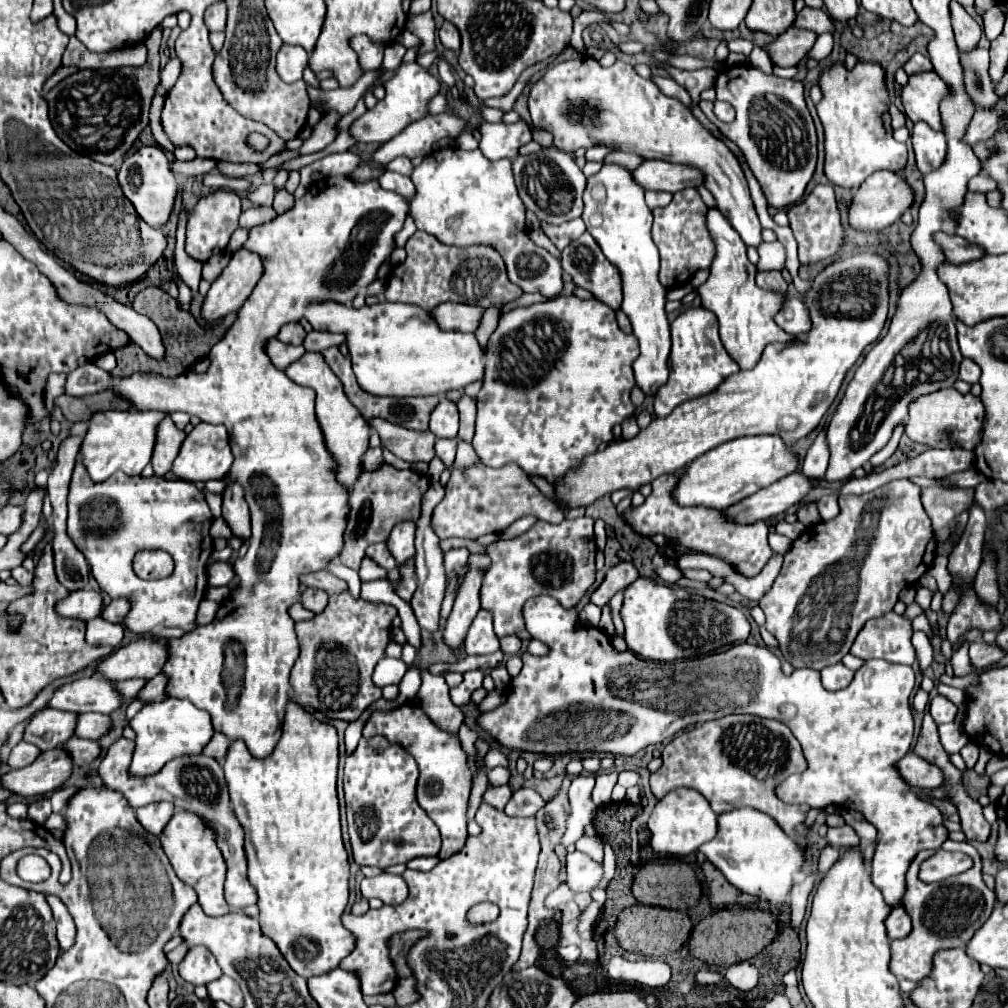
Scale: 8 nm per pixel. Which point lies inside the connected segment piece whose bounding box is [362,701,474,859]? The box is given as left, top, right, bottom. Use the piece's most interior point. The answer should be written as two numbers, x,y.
445,781

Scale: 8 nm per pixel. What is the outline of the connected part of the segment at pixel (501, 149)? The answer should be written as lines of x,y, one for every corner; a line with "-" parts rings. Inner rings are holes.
524,119
518,123
483,123
480,129
480,149
490,161
514,159
518,149
532,139
530,127

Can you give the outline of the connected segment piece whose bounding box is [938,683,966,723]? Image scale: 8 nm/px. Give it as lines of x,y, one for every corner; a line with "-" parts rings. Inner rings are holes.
940,683
940,685
938,685
938,693
940,693
940,695
944,695
944,697
948,697
950,701
954,701
954,703
960,707
960,713
958,713
958,717
956,717
956,723
962,723
962,719
964,719
964,705
966,705
964,691
955,687
948,687
948,685
942,685
942,683

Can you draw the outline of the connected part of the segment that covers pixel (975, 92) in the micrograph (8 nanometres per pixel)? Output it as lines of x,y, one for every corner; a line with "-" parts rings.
976,49
974,57
962,57
962,67
966,67
966,89
970,97
974,97
974,103
980,107
992,105
998,101
994,95
994,83
990,81
988,69
988,49

